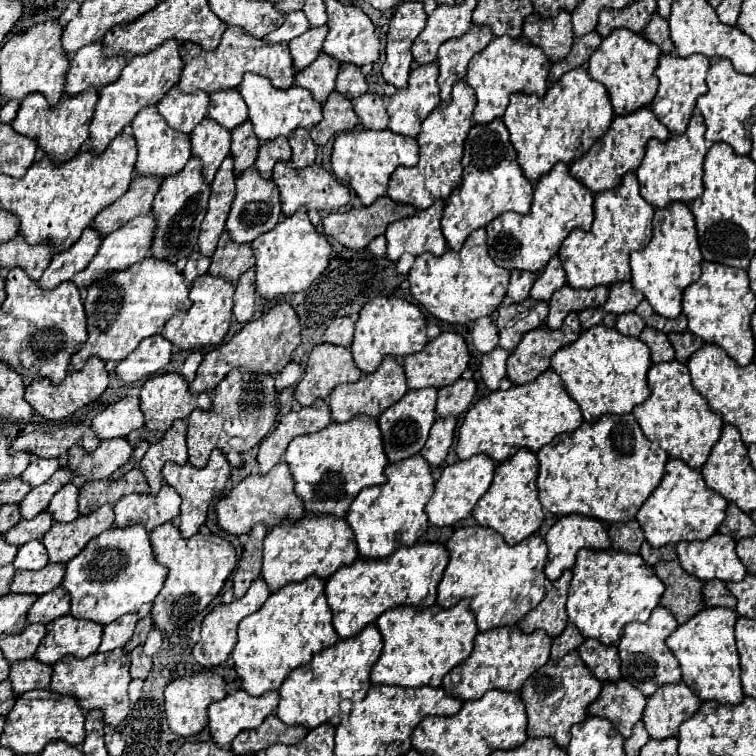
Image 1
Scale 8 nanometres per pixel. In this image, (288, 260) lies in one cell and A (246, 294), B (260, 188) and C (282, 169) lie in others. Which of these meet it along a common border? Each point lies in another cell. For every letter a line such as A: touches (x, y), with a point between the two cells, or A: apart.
A: touches (254, 282)
B: touches (267, 231)
C: touches (295, 212)

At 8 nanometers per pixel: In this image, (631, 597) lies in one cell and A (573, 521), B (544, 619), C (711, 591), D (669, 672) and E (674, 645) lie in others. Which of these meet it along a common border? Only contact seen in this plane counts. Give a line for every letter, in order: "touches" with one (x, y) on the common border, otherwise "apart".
A: touches (587, 548)
B: touches (567, 596)
C: apart
D: touches (635, 621)
E: apart

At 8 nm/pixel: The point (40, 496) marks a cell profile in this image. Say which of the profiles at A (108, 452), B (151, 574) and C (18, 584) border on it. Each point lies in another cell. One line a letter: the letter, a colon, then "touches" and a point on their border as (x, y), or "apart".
A: touches (69, 470)
B: apart
C: apart

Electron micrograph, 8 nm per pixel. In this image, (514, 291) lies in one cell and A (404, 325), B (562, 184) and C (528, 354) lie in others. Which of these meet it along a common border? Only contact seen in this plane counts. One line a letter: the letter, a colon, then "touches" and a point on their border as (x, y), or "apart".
A: apart
B: touches (524, 270)
C: apart

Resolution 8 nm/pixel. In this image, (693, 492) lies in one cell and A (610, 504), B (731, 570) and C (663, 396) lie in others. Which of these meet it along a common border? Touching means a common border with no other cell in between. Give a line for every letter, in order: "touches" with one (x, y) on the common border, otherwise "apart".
A: touches (653, 489)
B: touches (696, 540)
C: touches (685, 462)

